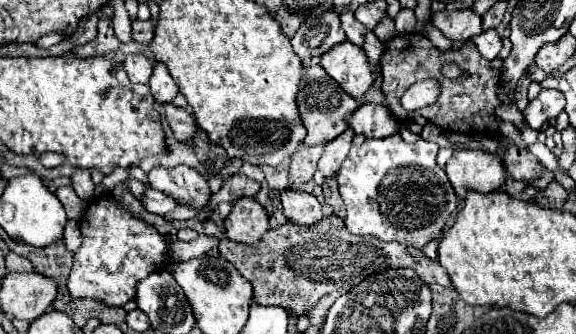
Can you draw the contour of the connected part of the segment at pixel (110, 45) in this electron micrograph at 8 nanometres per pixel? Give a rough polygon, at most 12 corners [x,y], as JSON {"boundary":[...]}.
{"boundary":[[99,20],[93,42],[73,50],[75,56],[103,56],[121,46],[109,20]]}

